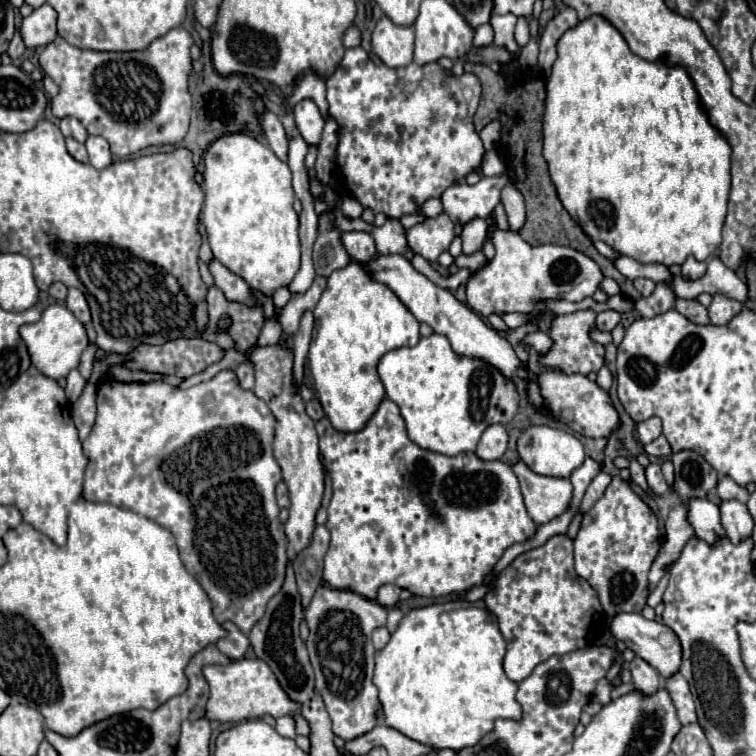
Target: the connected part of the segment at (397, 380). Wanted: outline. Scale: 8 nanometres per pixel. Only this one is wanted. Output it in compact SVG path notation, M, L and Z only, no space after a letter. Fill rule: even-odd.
M439 333L421 337L415 347L385 353L377 373L387 397L397 403L411 441L443 455L475 451L485 427L493 423L507 425L519 407L519 393L511 379L481 359L457 355L447 337Z

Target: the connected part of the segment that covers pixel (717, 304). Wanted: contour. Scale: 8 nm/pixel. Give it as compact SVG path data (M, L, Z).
M713 295L713 301L709 305L709 319L713 325L725 325L729 319L741 311L741 303L723 295Z

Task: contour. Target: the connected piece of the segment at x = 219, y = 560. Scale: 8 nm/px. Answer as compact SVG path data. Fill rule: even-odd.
M221 371L211 381L199 383L189 389L171 387L161 381L151 383L117 383L111 379L105 379L97 387L97 419L93 425L91 435L83 441L83 451L89 459L87 471L85 471L85 485L83 485L83 497L93 503L111 503L115 507L125 507L137 515L145 515L147 519L159 523L161 527L169 529L179 547L179 555L187 571L199 581L199 585L205 589L213 603L213 615L219 623L233 621L243 633L249 633L259 619L263 617L269 599L281 589L285 579L285 565L287 565L287 537L283 531L283 523L279 521L279 505L275 503L275 485L281 481L281 469L273 457L271 441L273 441L273 413L269 411L267 403L255 397L253 391L245 391L237 385L237 377L233 371Z

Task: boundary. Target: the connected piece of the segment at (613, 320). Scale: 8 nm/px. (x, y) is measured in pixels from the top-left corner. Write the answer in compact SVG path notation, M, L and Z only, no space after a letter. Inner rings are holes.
M603 311L597 315L597 329L599 331L613 331L615 325L621 323L621 313L617 311Z

